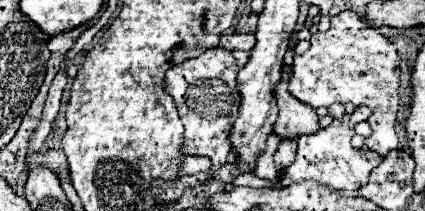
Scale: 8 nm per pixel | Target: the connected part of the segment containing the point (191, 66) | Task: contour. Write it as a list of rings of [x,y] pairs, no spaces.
[[[209,49],[207,53],[189,59],[181,65],[175,65],[167,71],[165,83],[167,93],[177,103],[177,111],[185,125],[185,145],[183,155],[203,155],[213,161],[215,167],[221,167],[227,161],[229,153],[229,133],[231,125],[237,119],[237,109],[241,103],[241,95],[237,87],[237,73],[249,60],[250,52],[233,51],[225,53],[225,49]]]

